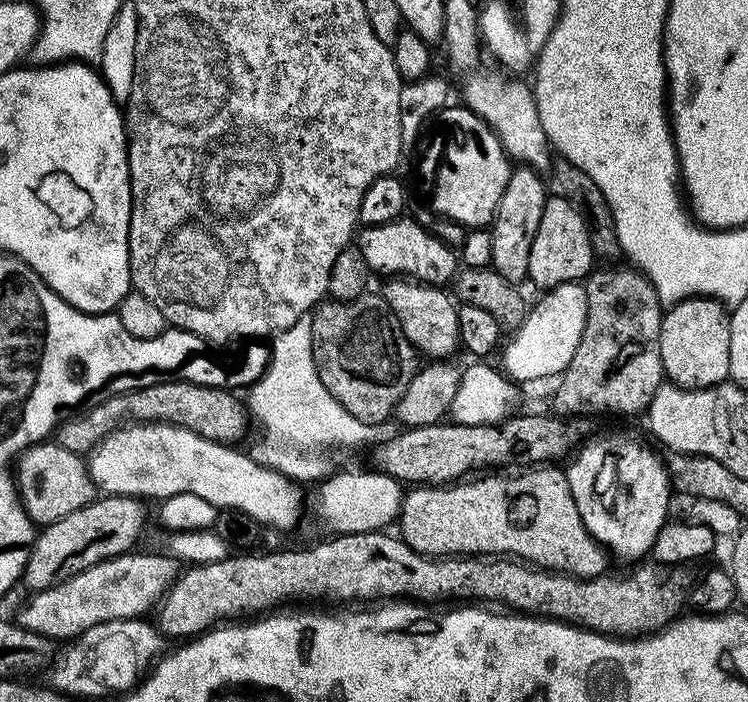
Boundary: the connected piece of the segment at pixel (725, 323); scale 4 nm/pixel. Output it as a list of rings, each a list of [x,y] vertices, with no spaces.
[[[691,296],[671,305],[660,321],[660,353],[664,375],[676,387],[709,388],[725,383],[730,368],[731,315],[711,296]]]

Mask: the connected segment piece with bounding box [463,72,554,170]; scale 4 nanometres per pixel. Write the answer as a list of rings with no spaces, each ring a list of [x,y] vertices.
[[[496,72],[474,73],[464,84],[463,103],[496,131],[496,137],[513,161],[537,170],[551,169],[554,152],[542,130],[533,89],[520,81],[523,79],[504,76]]]

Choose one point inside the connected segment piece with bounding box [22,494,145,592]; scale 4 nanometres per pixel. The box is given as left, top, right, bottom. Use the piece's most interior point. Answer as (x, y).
(106, 528)

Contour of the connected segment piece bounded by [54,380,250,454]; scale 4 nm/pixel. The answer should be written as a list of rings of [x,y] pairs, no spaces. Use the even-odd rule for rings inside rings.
[[[163,380],[160,384],[151,384],[145,388],[133,388],[130,392],[122,392],[118,396],[111,396],[106,402],[86,409],[79,416],[71,416],[70,419],[63,420],[54,433],[54,442],[71,452],[88,454],[97,444],[101,444],[106,436],[129,422],[159,422],[162,424],[177,424],[179,428],[185,428],[202,438],[213,440],[219,444],[235,445],[240,442],[236,440],[242,439],[247,434],[248,424],[250,425],[250,413],[245,401],[241,397],[239,400],[236,396],[239,395],[227,388],[202,386],[185,380]]]

